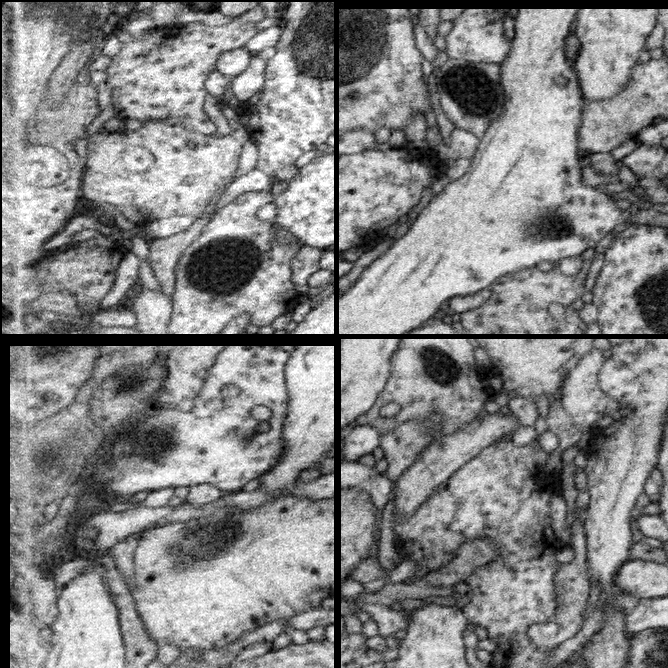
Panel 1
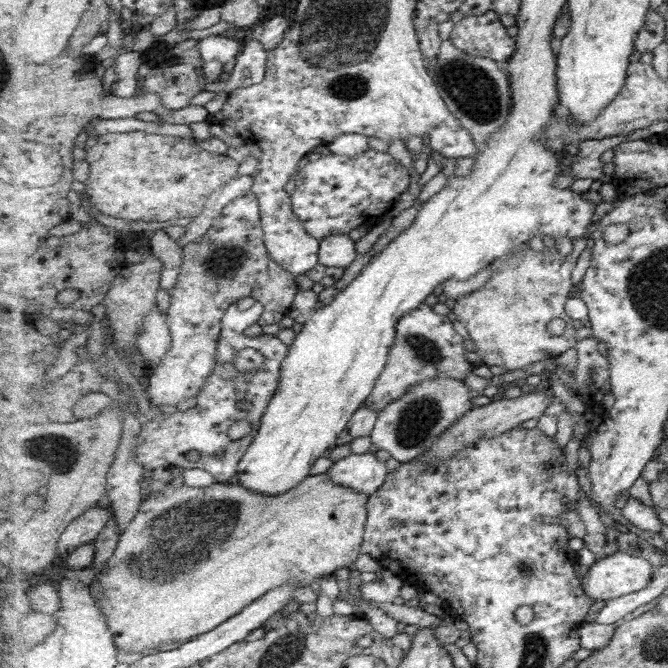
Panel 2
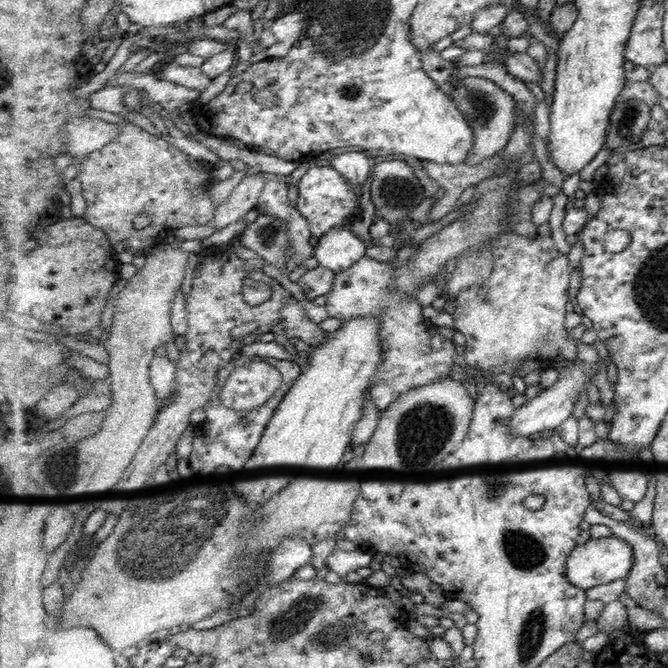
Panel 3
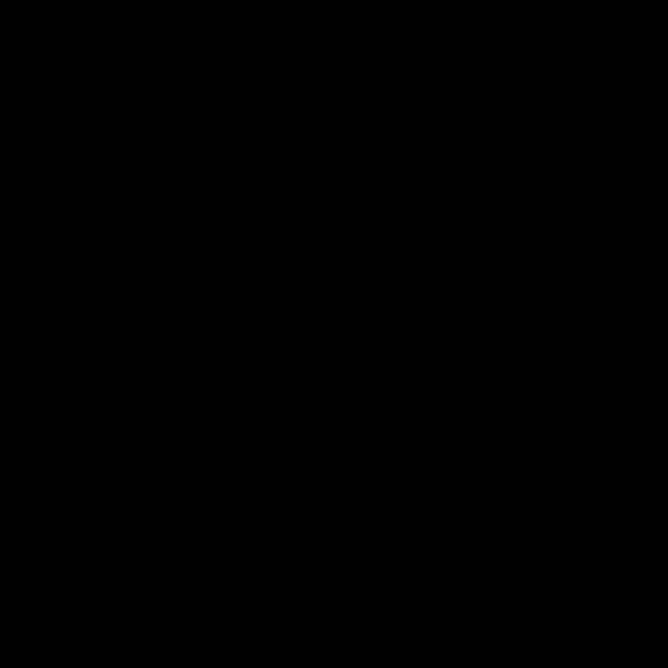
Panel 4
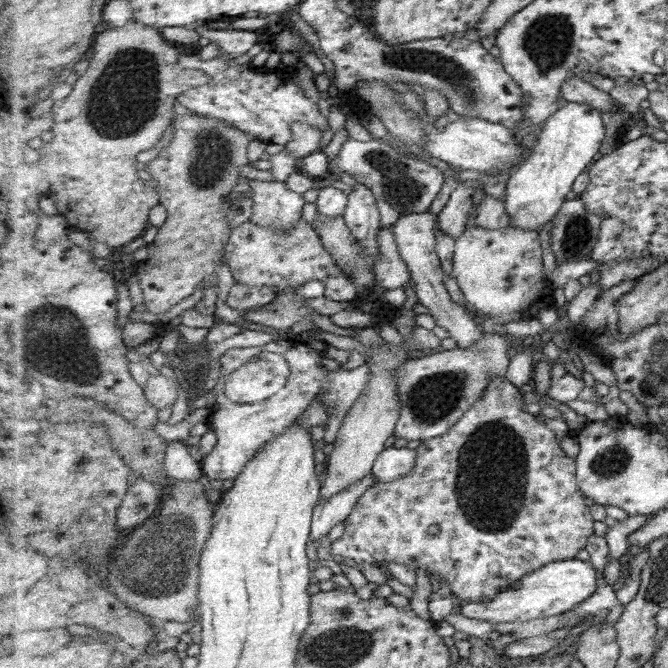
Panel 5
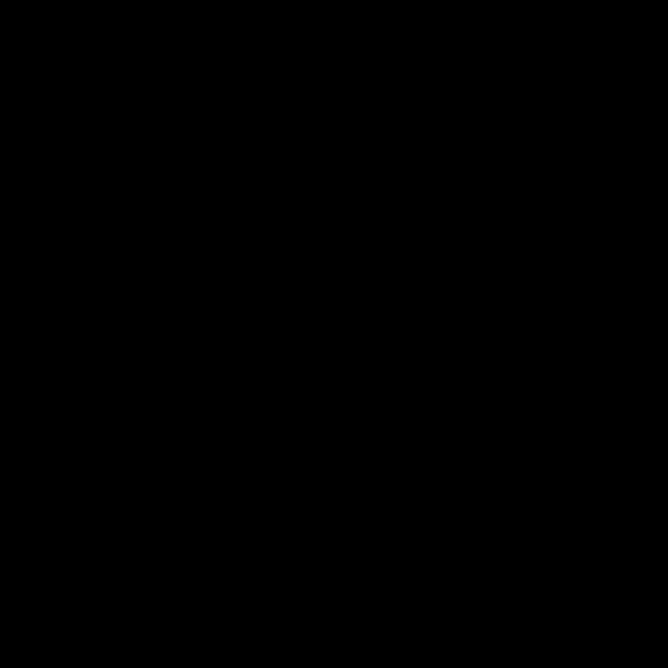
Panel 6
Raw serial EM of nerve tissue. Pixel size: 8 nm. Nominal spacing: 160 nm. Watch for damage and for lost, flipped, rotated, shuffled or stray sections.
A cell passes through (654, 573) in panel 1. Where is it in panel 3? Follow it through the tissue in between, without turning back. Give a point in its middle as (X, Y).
(600, 561)

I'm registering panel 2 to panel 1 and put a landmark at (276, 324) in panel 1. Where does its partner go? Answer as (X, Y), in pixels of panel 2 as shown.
(275, 323)

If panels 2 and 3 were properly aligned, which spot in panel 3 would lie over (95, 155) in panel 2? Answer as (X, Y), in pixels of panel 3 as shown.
(96, 166)

